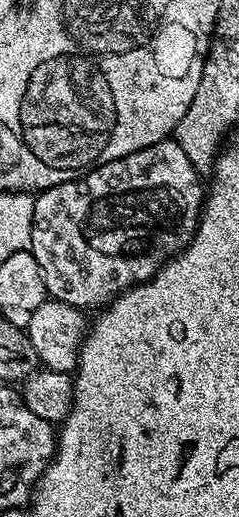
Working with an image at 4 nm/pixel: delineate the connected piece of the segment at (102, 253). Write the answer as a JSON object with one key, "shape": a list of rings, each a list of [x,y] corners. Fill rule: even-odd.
{"shape":[[[168,139],[153,143],[153,147],[133,151],[121,159],[113,159],[95,169],[89,169],[83,176],[75,177],[72,181],[42,190],[35,197],[29,251],[37,259],[37,267],[41,267],[41,279],[47,288],[48,298],[69,303],[74,309],[90,311],[94,305],[106,306],[108,302],[118,297],[126,289],[131,289],[135,285],[141,284],[142,281],[149,280],[153,274],[162,269],[168,259],[174,257],[179,250],[186,249],[187,244],[195,237],[195,228],[199,226],[199,215],[205,200],[205,189],[204,186],[199,186],[199,180],[201,180],[201,174],[193,163],[189,163],[189,155],[185,155],[185,151],[181,151],[181,147],[174,139]]]}

